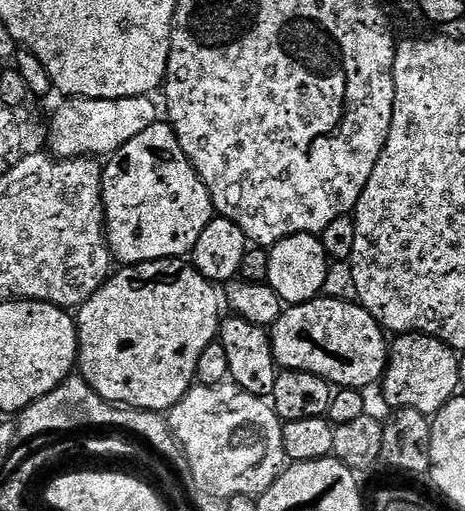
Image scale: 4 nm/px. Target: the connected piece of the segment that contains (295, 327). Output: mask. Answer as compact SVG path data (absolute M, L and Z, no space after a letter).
M319 298L287 307L272 325L274 359L283 369L311 372L342 390L367 390L386 375L387 333L357 302Z

